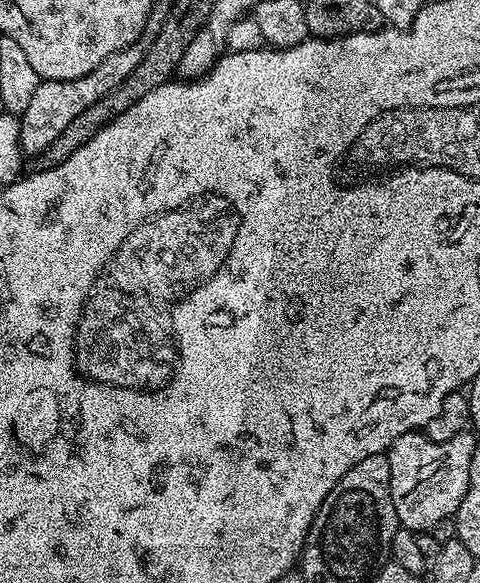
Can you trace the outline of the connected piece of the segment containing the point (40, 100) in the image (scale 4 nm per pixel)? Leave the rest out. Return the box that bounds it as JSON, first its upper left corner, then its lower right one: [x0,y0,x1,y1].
[19,43,145,155]

